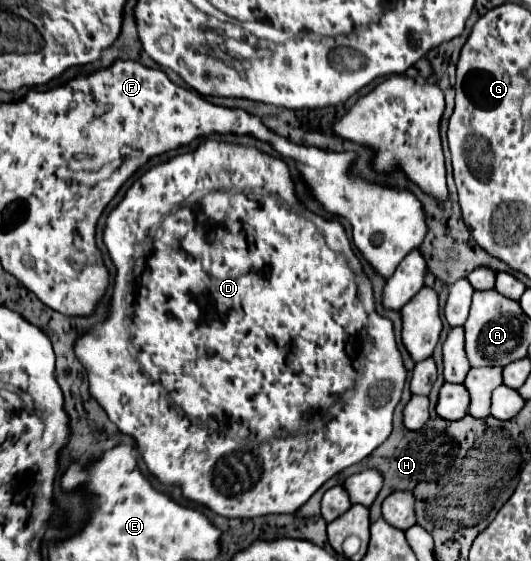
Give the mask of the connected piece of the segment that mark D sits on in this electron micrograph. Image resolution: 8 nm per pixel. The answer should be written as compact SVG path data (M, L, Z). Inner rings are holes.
M204 141L204 143L202 143L202 145L200 145L200 147L198 147L198 149L196 149L196 151L192 151L192 153L184 153L184 155L176 155L176 157L174 157L174 159L170 159L170 161L166 161L166 163L160 163L160 165L156 165L156 167L152 167L152 169L150 169L150 171L146 171L146 173L144 173L144 175L142 175L142 177L140 177L140 179L138 179L138 181L136 181L136 183L134 183L134 185L132 185L132 187L130 187L130 189L128 189L128 191L126 191L126 195L124 195L124 199L122 199L122 201L120 201L120 203L118 203L118 207L116 207L116 209L114 209L114 211L112 211L112 213L110 213L110 215L108 215L108 221L106 221L106 229L104 229L104 243L106 243L106 247L108 247L108 253L110 253L110 257L112 257L112 261L114 261L114 265L116 265L116 271L117 271L117 272L116 272L116 285L114 285L114 297L112 297L112 313L110 313L110 317L108 317L108 319L106 319L106 321L104 321L104 323L100 323L100 325L96 325L96 329L94 329L94 331L92 331L92 333L86 333L86 335L82 335L82 337L78 337L78 341L76 341L76 347L74 347L74 349L76 349L76 357L78 357L78 361L80 361L80 363L82 363L82 365L84 365L84 369L86 369L86 373L88 373L88 381L90 381L90 393L92 393L92 395L94 395L94 399L96 399L96 401L98 401L98 403L100 403L100 405L102 405L102 409L104 409L104 411L106 411L106 413L108 413L108 417L110 417L110 421L112 421L112 423L114 423L114 425L116 425L116 427L118 427L118 429L120 429L120 431L122 431L122 433L128 433L128 435L132 435L132 437L134 437L134 439L136 439L136 443L138 443L138 451L140 451L140 453L142 453L142 457L144 457L144 461L146 461L146 465L148 465L148 469L150 469L150 473L152 473L152 475L156 475L156 477L158 477L158 479L160 479L160 481L162 481L162 483L166 483L166 485L170 485L170 483L176 483L176 485L180 485L180 487L182 487L182 495L184 495L184 497L186 497L186 499L190 499L190 501L196 501L196 503L200 503L200 505L206 505L206 507L208 507L208 509L212 509L212 511L214 511L214 513L218 513L218 515L222 515L222 517L246 517L246 519L252 519L252 517L260 517L260 515L274 515L274 513L294 513L294 511L296 511L296 509L298 509L298 507L302 507L302 505L304 505L304 503L306 503L306 501L308 501L308 499L310 499L310 497L312 497L312 495L314 495L314 493L316 493L316 491L318 491L318 489L320 489L320 487L322 487L322 485L324 485L324 483L326 483L326 481L328 481L328 479L330 479L330 477L334 477L334 475L336 475L336 473L340 473L340 471L342 471L342 469L346 469L346 467L350 467L350 465L354 465L354 463L358 463L358 461L362 461L362 459L364 459L364 457L368 457L368 455L370 455L370 453L372 453L372 451L374 451L374 449L376 449L376 447L380 447L380 445L382 445L382 443L384 443L384 441L386 441L386 439L388 439L388 435L390 435L390 431L392 431L392 413L394 413L394 407L396 407L396 405L398 405L398 401L400 401L400 395L402 395L402 387L404 387L404 381L406 381L406 369L404 369L404 363L402 363L402 357L400 357L400 351L398 351L398 347L396 347L396 339L394 339L394 329L392 329L392 323L390 323L390 321L388 321L388 319L384 319L384 317L378 317L378 314L377 314L377 313L375 313L375 305L374 305L374 299L373 299L373 295L372 295L372 294L373 294L373 288L372 288L372 284L371 284L371 281L370 281L370 280L367 280L367 281L365 281L365 282L364 282L364 279L368 279L368 278L367 278L367 276L366 276L366 275L365 275L365 274L364 274L364 272L363 272L363 268L362 268L362 263L361 263L361 262L360 262L360 259L358 259L358 258L357 258L357 256L355 256L355 255L354 255L354 254L353 254L353 253L352 253L352 249L350 249L350 243L348 243L348 237L346 237L346 233L344 233L344 227L342 227L342 225L340 225L340 223L338 223L338 221L326 221L326 219L322 219L322 217L314 217L314 213L308 213L308 211L306 211L306 209L304 209L304 207L302 207L302 205L300 205L300 203L298 203L298 199L296 199L296 195L294 195L294 185L292 185L292 179L290 179L290 173L288 173L288 167L286 167L286 163L284 163L284 161L282 161L282 159L274 159L274 157L270 157L270 155L266 155L266 153L260 153L260 151L258 151L258 149L254 149L254 147L240 147L240 145L230 145L230 143L224 143L224 141ZM194 191L202 191L202 193L206 193L206 195L204 195L204 197L202 197L202 199L200 199L200 201L198 201L198 203L196 203L196 205L194 205L194 207L192 207L192 209L190 209L190 207L184 207L184 203L182 203L182 199L186 199L186 195L192 195L192 193L194 193ZM276 195L282 195L282 199L286 199L286 203L290 203L290 207L294 207L294 211L290 211L290 209L286 209L286 207L284 207L284 205L282 205L282 203L280 203L280 201L278 201L278 197L276 197ZM174 207L176 207L176 209L178 209L178 211L176 211L176 213L170 213L170 215L166 215L166 211L172 211L172 209L174 209ZM356 263L357 263L357 264L358 264L358 263L360 263L360 264L361 264L361 268L360 268L360 270L356 270L356 269L353 269L353 266L354 266L354 265L355 265L355 264L356 264ZM358 292L359 292L359 293L360 293L360 295L361 295L361 298L362 298L362 301L363 301L363 304L364 304L364 306L365 306L365 309L366 309L366 311L367 311L367 313L368 313L368 317L369 317L369 320L371 320L371 321L369 321L369 322L370 322L370 324L371 324L371 325L372 325L372 328L368 328L368 331L366 331L366 333L365 333L365 334L367 334L367 337L366 337L366 338L368 338L368 339L369 339L369 340L364 340L364 345L360 345L360 347L361 347L361 348L360 348L360 347L359 347L359 349L360 349L360 350L361 350L361 352L360 352L360 351L359 351L359 355L357 355L357 356L358 356L358 357L359 357L359 358L355 358L355 360L354 360L354 366L355 366L355 368L356 368L356 371L354 371L354 367L352 367L352 357L354 357L354 355L356 355L356 351L358 351L358 347L356 347L356 337L358 337L358 333L360 333L360 331L362 331L362 329L364 329L364 327L366 327L366 321L368 321L368 319L366 319L366 311L364 311L364 307L362 307L362 301L360 301L360 297L358 297ZM340 323L342 323L342 327L344 327L344 329L342 329L342 331L346 331L346 345L344 345L344 347L346 347L346 349L344 349L344 347L342 347L342 343L340 343Z

